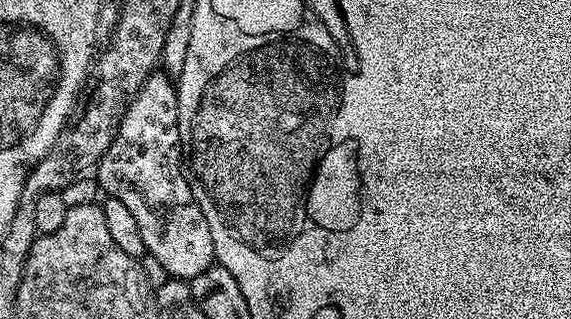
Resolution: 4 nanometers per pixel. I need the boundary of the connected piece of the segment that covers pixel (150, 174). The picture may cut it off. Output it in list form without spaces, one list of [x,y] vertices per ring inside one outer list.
[[[166,72],[150,73],[135,96],[128,100],[117,122],[111,146],[99,160],[98,173],[98,188],[107,197],[121,199],[121,203],[129,207],[137,227],[141,227],[141,239],[145,239],[147,253],[161,263],[168,278],[190,279],[216,264],[215,244],[209,223],[205,223],[205,215],[191,194],[183,168],[183,145],[179,141],[179,90]]]

